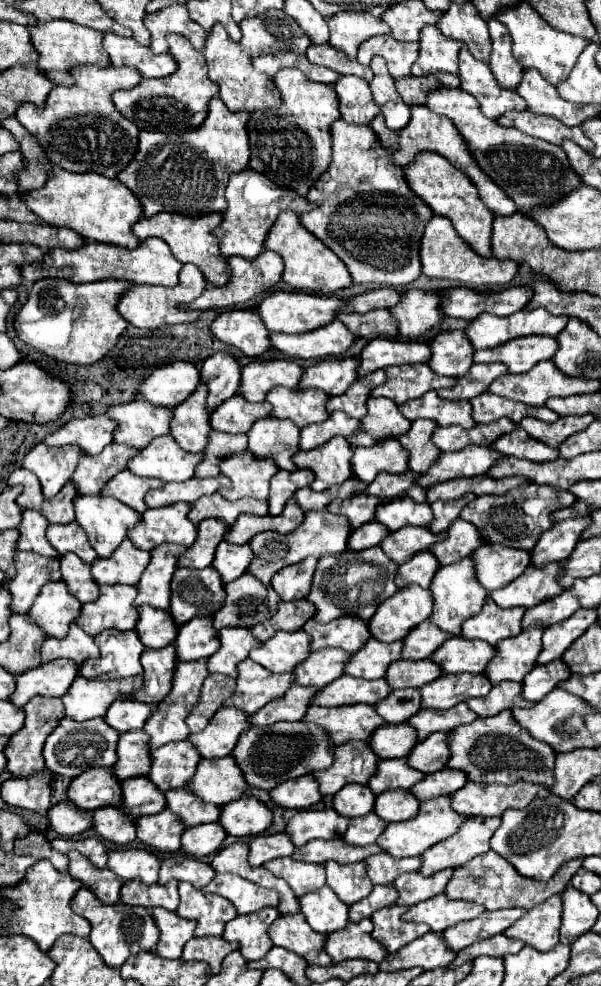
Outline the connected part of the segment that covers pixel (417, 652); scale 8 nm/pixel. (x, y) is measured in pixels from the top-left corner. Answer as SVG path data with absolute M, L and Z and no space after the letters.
M424 620L422 624L418 624L414 630L410 630L410 634L404 640L404 648L402 648L402 658L408 660L422 660L428 658L434 650L438 650L446 640L448 640L448 632L442 632L438 626L434 626L430 620Z

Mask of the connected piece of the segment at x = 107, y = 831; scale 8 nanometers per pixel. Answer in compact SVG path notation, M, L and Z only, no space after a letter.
M120 804L98 808L94 812L94 830L104 840L110 840L118 846L136 840L136 822L126 814L122 814Z

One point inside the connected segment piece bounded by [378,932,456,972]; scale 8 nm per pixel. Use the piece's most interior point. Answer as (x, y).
(430, 951)

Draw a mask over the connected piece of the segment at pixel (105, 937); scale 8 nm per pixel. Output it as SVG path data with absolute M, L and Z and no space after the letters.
M80 888L72 900L72 910L80 916L84 916L86 920L90 920L92 924L92 932L90 932L90 942L92 946L98 950L98 954L104 958L104 962L112 968L120 968L124 964L126 958L130 958L132 954L138 952L146 952L146 950L154 950L156 942L158 942L158 926L152 920L152 914L142 908L142 906L128 906L128 904L102 904L94 892L90 892L90 888Z

